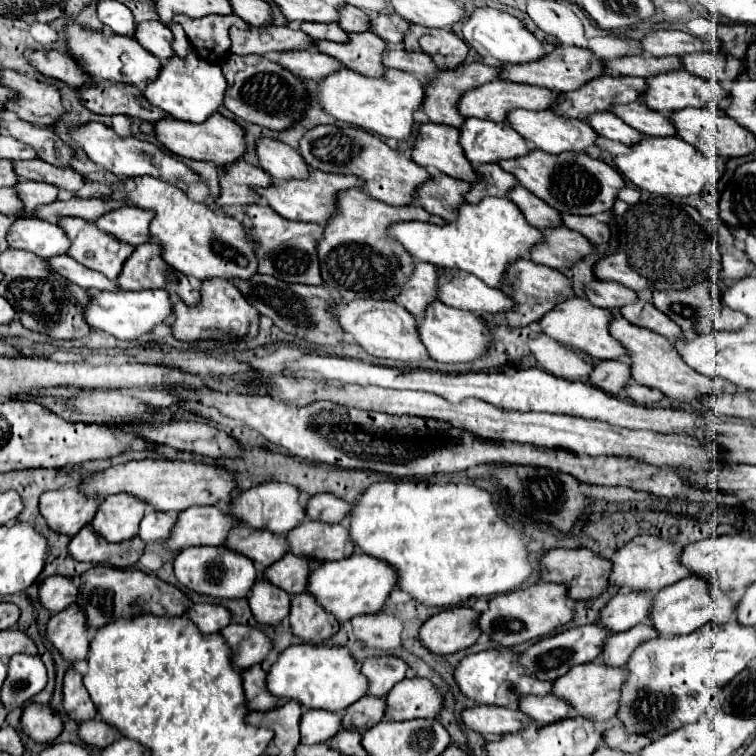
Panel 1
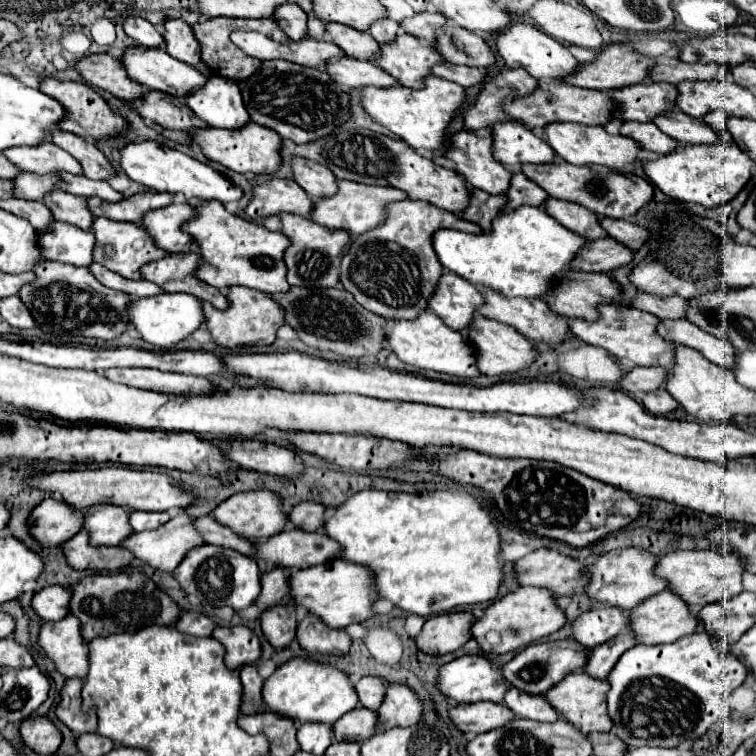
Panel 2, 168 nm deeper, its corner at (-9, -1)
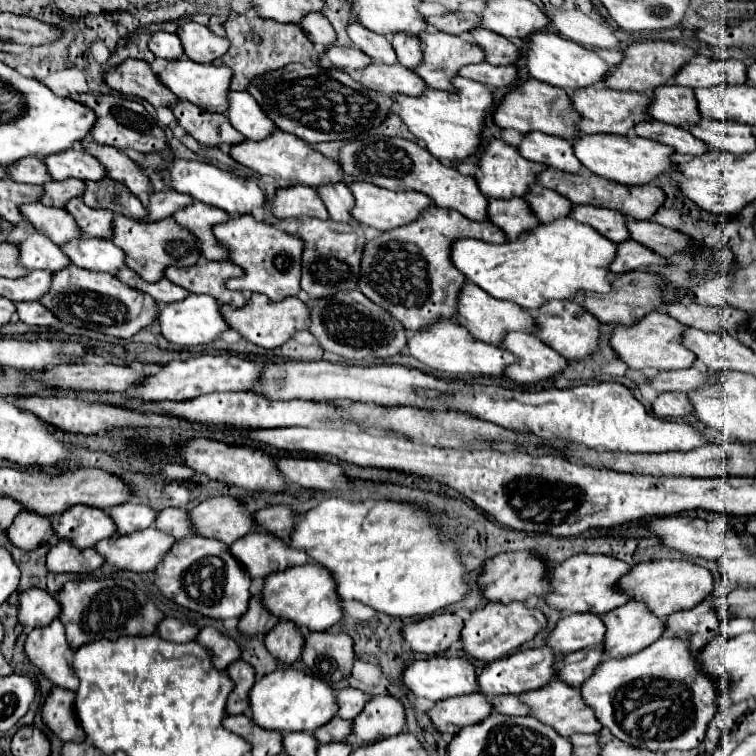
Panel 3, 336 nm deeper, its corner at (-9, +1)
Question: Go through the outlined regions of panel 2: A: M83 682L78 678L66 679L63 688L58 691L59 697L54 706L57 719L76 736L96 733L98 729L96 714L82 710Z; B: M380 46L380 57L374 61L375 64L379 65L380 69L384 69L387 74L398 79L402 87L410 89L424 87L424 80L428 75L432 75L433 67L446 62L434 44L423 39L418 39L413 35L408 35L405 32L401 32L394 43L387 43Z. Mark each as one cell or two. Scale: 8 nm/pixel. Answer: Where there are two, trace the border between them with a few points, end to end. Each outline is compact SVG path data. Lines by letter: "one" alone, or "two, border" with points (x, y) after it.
A: one
B: one

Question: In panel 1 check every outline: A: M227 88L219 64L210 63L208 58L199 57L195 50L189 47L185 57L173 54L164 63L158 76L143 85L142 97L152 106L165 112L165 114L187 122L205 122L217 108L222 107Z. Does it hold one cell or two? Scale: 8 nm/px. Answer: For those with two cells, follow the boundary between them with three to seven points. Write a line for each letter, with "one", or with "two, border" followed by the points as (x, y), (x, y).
A: one

